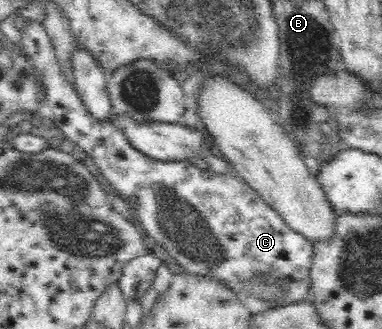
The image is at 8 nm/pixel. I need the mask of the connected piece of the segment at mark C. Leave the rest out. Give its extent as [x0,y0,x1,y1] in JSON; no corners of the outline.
[17,16,314,303]

